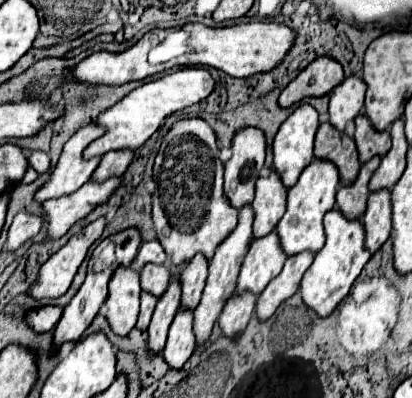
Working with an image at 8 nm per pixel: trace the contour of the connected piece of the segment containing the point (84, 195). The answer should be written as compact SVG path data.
M109 178L99 184L87 182L73 194L55 200L45 200L43 202L45 228L47 228L45 240L59 240L77 220L87 216L97 204L107 202L107 198L113 194L119 182L121 178Z

